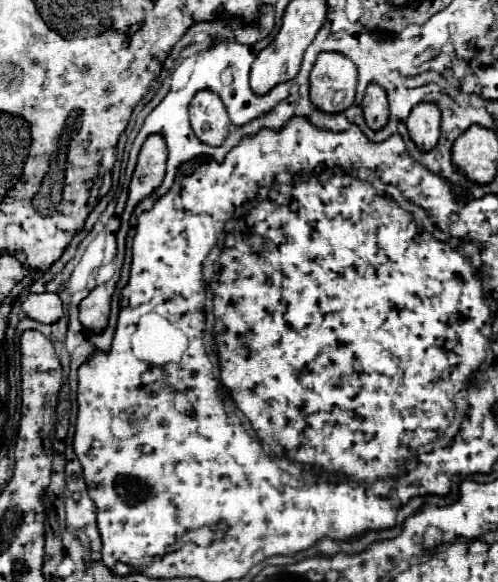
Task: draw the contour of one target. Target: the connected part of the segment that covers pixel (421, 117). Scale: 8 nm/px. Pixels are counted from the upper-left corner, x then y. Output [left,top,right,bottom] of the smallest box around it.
[407,103,441,151]

